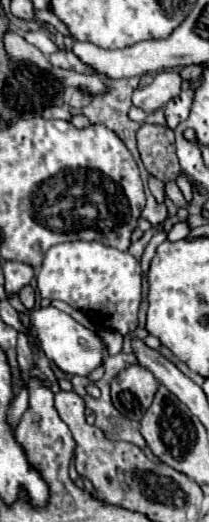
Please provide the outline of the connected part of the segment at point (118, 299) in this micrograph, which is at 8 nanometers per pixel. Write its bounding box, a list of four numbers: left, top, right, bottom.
[37,241,143,335]

